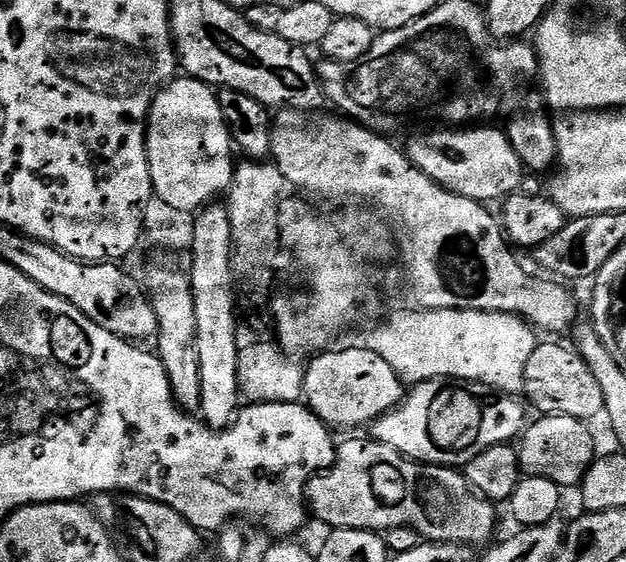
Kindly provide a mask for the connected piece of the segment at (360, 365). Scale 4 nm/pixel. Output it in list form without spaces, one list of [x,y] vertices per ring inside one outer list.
[[[366,348],[336,351],[325,350],[317,354],[305,373],[303,402],[330,429],[341,427],[348,431],[351,427],[367,428],[378,417],[390,413],[403,401],[406,385],[390,369],[390,364],[378,353]]]

